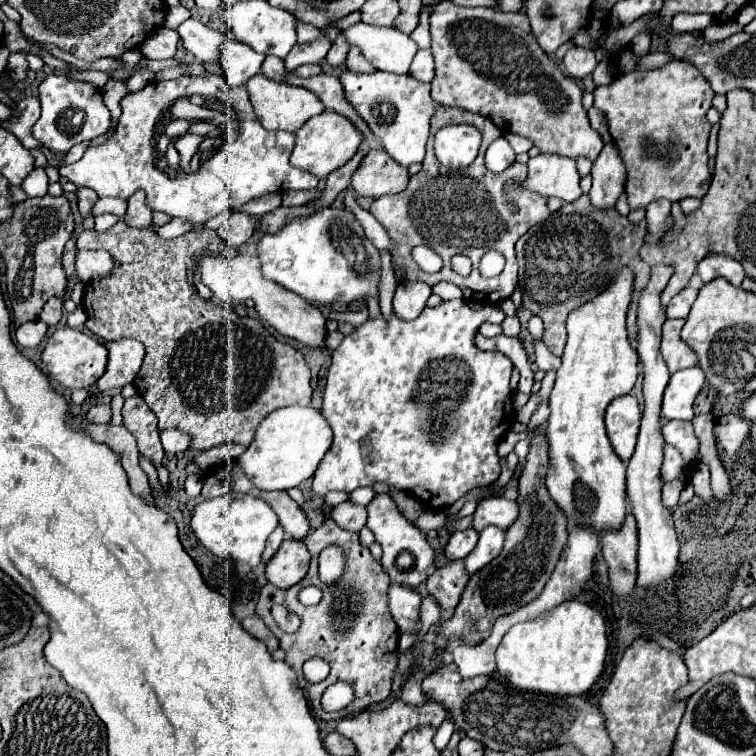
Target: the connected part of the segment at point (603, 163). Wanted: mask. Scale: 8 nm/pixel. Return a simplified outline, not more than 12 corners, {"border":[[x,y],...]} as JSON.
{"border":[[606,143],[592,165],[590,199],[606,209],[626,183],[624,161]]}

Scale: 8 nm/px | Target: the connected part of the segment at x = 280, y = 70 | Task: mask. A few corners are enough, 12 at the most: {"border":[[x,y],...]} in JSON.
{"border":[[268,55],[262,73],[274,81],[284,81],[288,73],[280,57]]}

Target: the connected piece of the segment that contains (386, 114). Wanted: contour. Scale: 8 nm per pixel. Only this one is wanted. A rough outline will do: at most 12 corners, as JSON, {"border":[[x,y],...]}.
{"border":[[340,75],[346,99],[392,159],[424,161],[438,103],[430,83]]}

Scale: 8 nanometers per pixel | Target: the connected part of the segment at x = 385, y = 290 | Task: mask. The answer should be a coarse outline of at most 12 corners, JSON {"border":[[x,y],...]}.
{"border":[[380,251],[380,309],[392,315],[392,297],[398,281],[392,273],[390,253]]}

